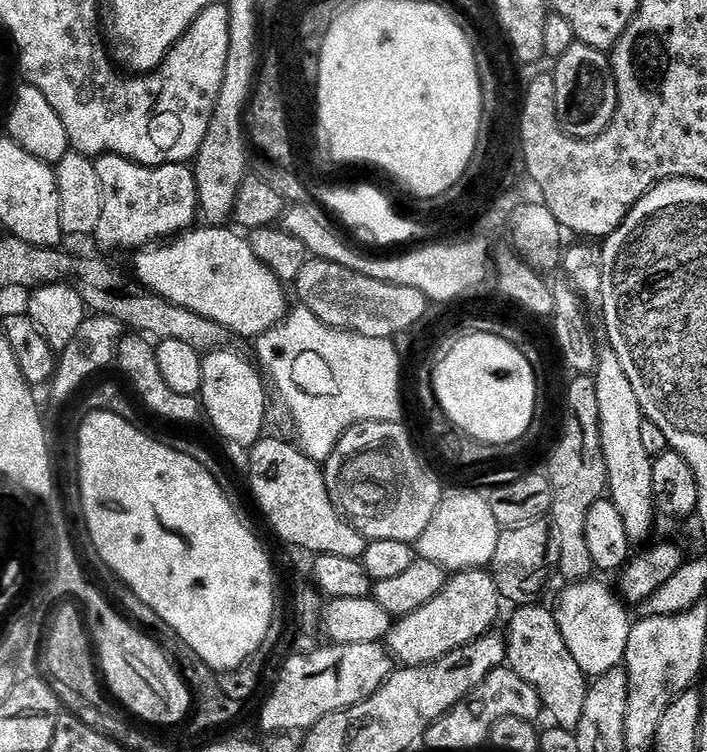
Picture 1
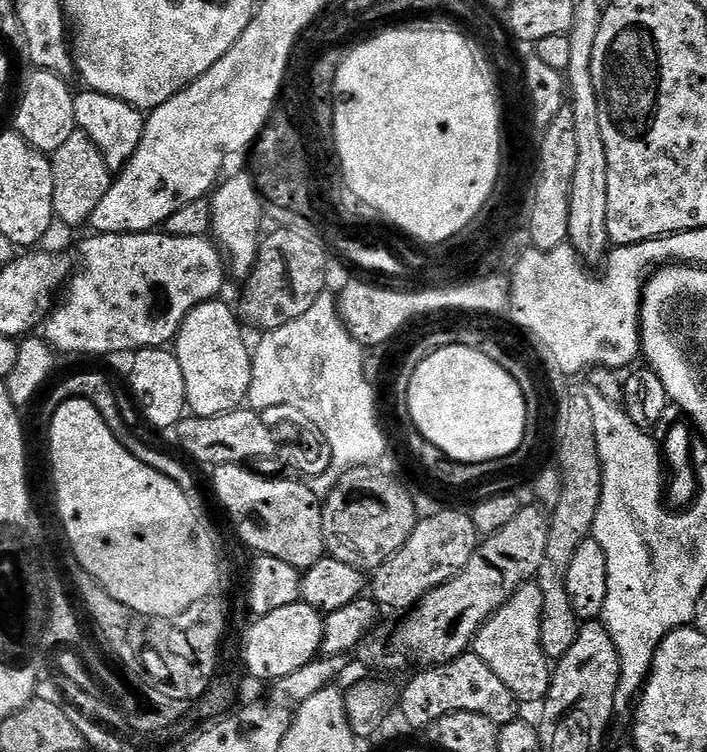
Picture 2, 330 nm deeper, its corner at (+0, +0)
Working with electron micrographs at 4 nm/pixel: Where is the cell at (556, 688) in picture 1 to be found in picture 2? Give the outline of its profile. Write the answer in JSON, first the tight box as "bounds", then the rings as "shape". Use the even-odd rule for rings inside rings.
{"bounds":[474,584,553,705],"shape":[[[523,584],[480,628],[474,655],[482,658],[521,704],[539,705],[551,688],[553,665],[542,650],[542,590],[539,584]]]}

